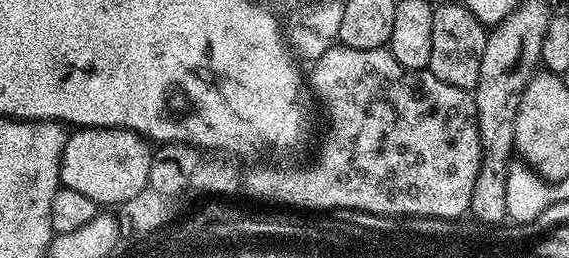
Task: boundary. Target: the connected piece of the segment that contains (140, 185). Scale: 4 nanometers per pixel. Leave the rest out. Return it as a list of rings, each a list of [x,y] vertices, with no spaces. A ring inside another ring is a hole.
[[[76,128],[65,143],[59,168],[60,186],[89,195],[96,206],[119,207],[148,188],[152,152],[152,146],[134,129]]]

